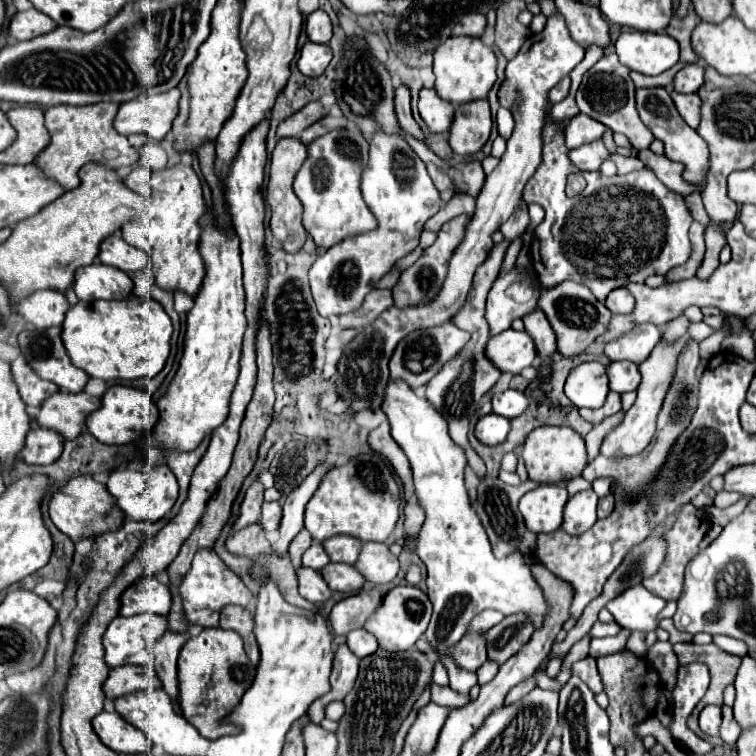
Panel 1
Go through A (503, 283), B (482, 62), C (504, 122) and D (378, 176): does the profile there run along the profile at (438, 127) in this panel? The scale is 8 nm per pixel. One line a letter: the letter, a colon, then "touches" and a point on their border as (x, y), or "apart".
A: apart
B: touches (443, 99)
C: apart
D: apart

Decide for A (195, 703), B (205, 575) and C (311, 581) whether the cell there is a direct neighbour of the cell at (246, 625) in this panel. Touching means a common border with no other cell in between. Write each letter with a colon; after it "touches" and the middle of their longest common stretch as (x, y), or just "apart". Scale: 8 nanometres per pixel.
A: touches (242, 643)
B: touches (232, 604)
C: apart

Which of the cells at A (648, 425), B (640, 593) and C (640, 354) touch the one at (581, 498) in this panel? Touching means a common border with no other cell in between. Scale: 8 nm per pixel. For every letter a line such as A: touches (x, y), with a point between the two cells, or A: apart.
A: apart
B: apart
C: apart

